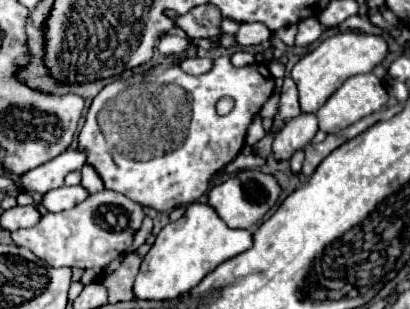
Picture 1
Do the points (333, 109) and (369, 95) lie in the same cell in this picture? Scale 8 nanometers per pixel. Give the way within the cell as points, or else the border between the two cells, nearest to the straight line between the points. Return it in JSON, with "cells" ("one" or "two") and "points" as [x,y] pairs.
{"cells":"one","points":[[353,111]]}

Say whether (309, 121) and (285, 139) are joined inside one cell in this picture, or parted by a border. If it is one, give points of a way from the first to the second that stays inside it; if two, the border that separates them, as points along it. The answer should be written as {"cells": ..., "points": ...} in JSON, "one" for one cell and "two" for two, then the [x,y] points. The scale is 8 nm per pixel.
{"cells":"one","points":[[286,135]]}

